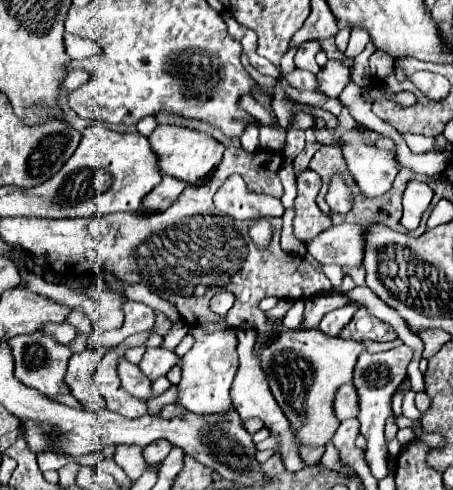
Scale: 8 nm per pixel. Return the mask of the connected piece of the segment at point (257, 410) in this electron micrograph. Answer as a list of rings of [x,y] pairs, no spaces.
[[[241,324],[240,328],[237,328],[239,366],[236,376],[234,376],[234,382],[232,382],[232,390],[230,390],[232,406],[240,414],[242,420],[256,416],[256,418],[264,420],[264,426],[268,426],[272,434],[278,434],[280,436],[280,448],[278,450],[280,450],[280,454],[284,458],[284,466],[286,466],[286,470],[296,472],[296,470],[304,468],[304,460],[300,456],[300,448],[296,446],[298,442],[296,442],[294,428],[292,428],[292,424],[288,422],[288,418],[284,416],[284,412],[280,410],[278,402],[272,396],[272,390],[268,386],[268,380],[266,380],[266,374],[264,374],[264,370],[260,366],[260,358],[254,356],[254,342],[256,342],[256,337],[256,330],[250,324]]]

